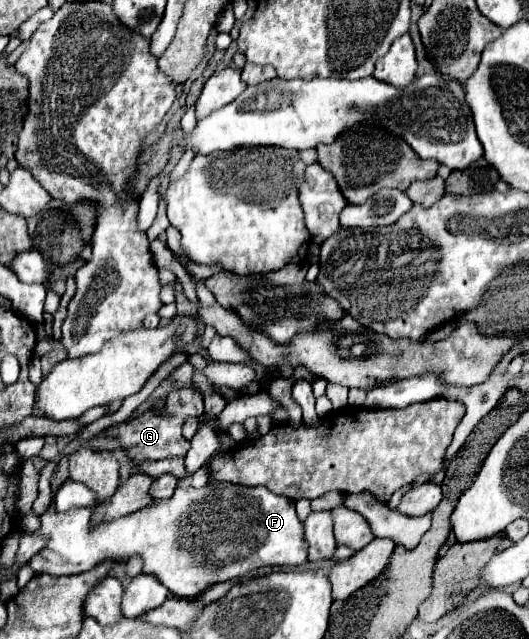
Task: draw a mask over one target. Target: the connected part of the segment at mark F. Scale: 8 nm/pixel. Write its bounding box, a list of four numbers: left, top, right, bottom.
[29,481,307,599]

